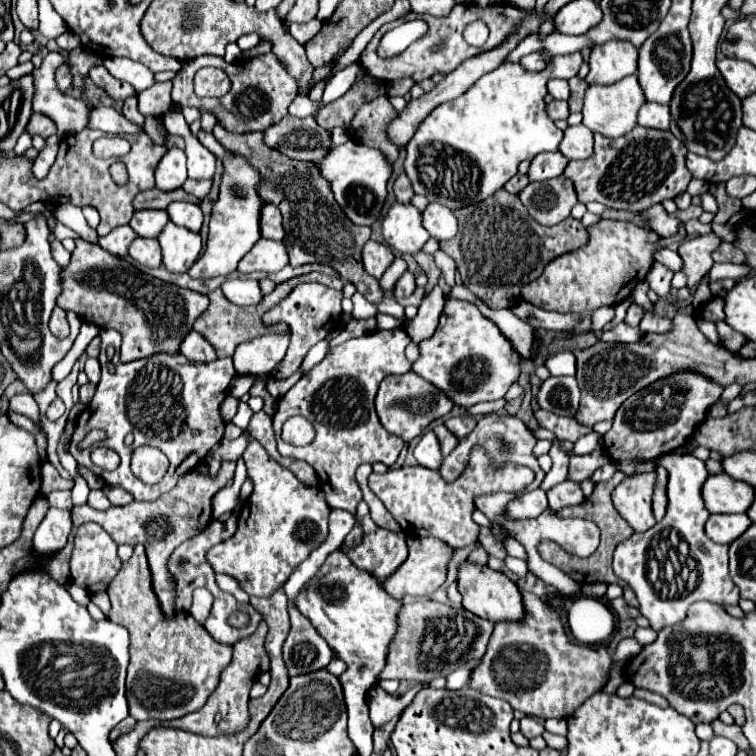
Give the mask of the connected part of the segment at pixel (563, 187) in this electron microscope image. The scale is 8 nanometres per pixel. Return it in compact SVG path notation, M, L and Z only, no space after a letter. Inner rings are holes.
M557 176L545 182L531 182L519 192L519 198L529 210L531 218L543 226L563 222L569 218L571 208L577 204L575 188L565 176Z

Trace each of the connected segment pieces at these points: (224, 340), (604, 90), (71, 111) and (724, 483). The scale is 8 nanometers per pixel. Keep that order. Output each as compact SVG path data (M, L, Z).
M311 272L311 274L297 276L297 278L293 278L293 280L287 280L287 282L279 284L271 294L267 294L267 296L263 298L263 304L259 304L259 308L235 306L235 304L231 304L231 302L223 296L221 290L215 290L215 292L209 294L209 300L211 300L209 308L197 318L197 322L193 324L193 330L197 330L199 334L203 334L203 336L211 342L211 346L213 346L215 352L217 352L217 358L233 356L233 352L235 352L235 348L237 348L239 344L243 344L243 342L247 342L247 340L253 340L253 338L257 338L257 336L263 336L263 334L288 333L290 332L289 326L282 322L272 325L271 327L263 326L263 324L261 324L261 316L263 316L269 308L273 308L275 304L279 304L285 296L289 296L291 290L293 290L297 284L303 284L303 282L321 282L321 284L331 286L331 288L339 288L339 290L343 288L343 282L341 282L339 278L331 278L331 276L325 276L325 274L321 274L321 272Z
M627 76L619 80L619 84L611 86L589 86L585 94L585 104L583 104L583 124L607 138L621 138L627 132L631 132L637 126L637 112L643 106L645 96L643 88L639 86L637 76Z
M49 52L43 58L43 64L33 70L35 80L35 96L33 96L33 112L51 116L57 124L59 138L81 132L87 124L89 106L81 98L73 98L69 94L61 94L55 86L55 70L65 62L59 52Z
M727 474L709 476L703 484L705 508L711 514L737 514L747 512L753 504L753 488L739 480L733 480Z

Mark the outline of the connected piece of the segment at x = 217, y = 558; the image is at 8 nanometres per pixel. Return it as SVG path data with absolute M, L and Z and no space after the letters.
M257 440L249 444L249 448L243 452L245 464L247 464L247 476L253 482L253 494L245 500L241 514L239 514L239 526L237 532L213 546L207 552L207 562L215 572L223 572L233 576L239 586L249 596L273 596L293 574L293 570L309 558L309 554L321 546L329 534L329 506L323 498L323 490L319 488L307 488L303 486L287 468L279 466Z

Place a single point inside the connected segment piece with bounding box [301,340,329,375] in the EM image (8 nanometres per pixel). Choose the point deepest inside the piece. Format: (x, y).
(317, 353)

